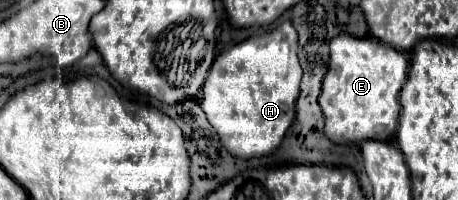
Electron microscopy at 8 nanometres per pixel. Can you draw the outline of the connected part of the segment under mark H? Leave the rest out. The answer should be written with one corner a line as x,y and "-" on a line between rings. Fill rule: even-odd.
283,22
275,30
239,42
217,56
215,66
211,66
211,78
203,86
201,108
233,156
243,160
269,156
279,148
287,128
295,120
301,76
297,30
291,22

